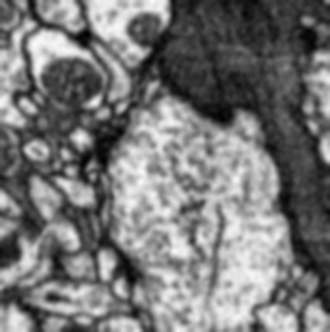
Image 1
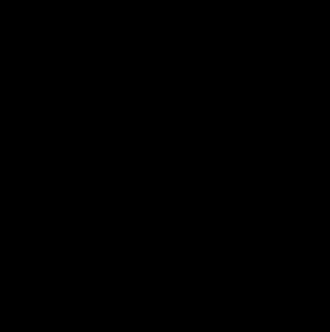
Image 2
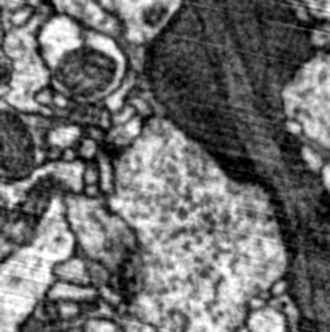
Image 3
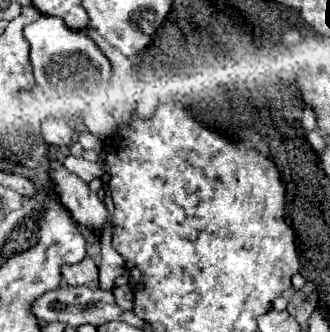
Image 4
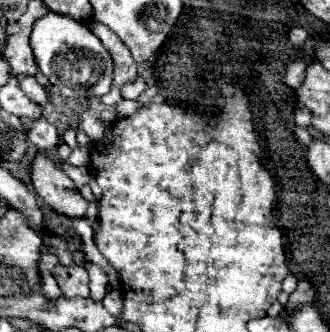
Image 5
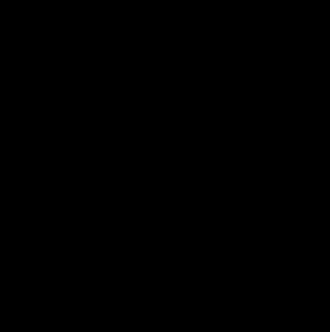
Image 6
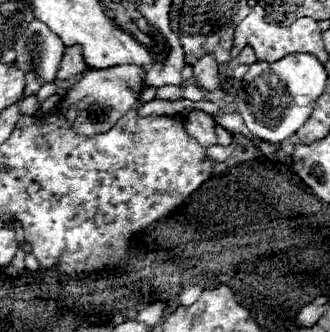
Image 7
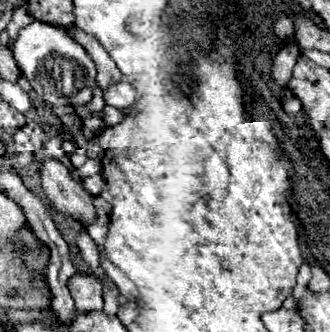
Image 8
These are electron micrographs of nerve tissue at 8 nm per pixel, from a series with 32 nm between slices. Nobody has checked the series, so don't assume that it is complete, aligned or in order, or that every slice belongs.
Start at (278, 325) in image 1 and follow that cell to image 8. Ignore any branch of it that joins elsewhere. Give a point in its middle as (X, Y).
(287, 326)

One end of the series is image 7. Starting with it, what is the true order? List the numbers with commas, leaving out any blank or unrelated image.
7, 3, 4, 1, 5, 8

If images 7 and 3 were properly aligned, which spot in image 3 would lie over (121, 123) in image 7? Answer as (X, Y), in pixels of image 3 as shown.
(127, 215)

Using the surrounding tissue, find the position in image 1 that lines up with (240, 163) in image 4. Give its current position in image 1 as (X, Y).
(238, 153)

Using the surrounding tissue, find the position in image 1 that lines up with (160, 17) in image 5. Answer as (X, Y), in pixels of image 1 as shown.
(152, 30)

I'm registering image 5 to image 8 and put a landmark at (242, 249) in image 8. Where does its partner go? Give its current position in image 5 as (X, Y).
(228, 258)

